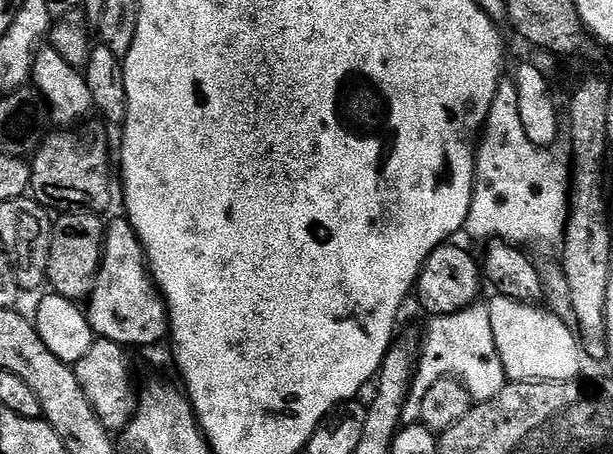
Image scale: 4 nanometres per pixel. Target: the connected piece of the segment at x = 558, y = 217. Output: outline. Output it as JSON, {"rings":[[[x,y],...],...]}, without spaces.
{"rings":[[[503,85],[496,92],[488,129],[476,146],[474,195],[464,230],[474,238],[497,240],[519,248],[535,246],[538,250],[554,250],[558,246],[559,249],[566,237],[566,217],[570,211],[570,175],[565,165],[554,166],[548,151],[541,150],[532,139],[522,138],[524,110],[520,105],[519,91],[513,85],[510,86]]]}

